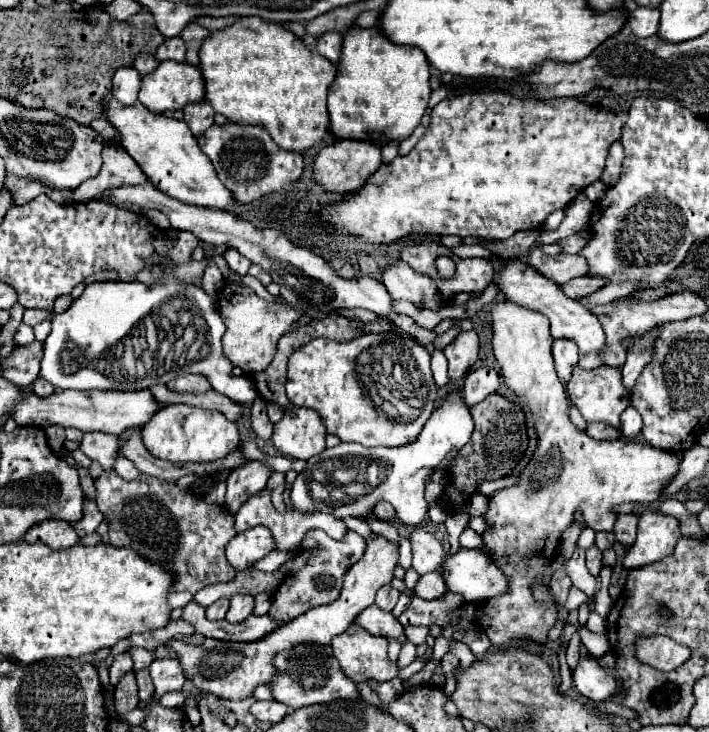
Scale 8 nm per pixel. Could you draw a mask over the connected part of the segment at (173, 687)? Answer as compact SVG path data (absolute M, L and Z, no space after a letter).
M162 658L162 660L154 660L150 664L150 676L152 676L152 682L154 682L154 698L148 706L154 706L160 702L160 698L168 692L176 692L184 686L186 678L184 678L184 672L180 668L178 662L174 662L174 658Z

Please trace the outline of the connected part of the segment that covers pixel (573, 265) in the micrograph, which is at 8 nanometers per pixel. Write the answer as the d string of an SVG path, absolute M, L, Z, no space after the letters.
M534 248L530 252L530 260L528 264L542 274L544 278L554 280L556 284L566 284L568 280L576 278L576 276L586 276L588 274L588 266L586 260L578 254L570 256L570 254L556 254L556 256L546 256L542 254L538 248Z

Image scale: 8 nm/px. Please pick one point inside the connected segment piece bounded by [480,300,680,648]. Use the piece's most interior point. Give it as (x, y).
(570, 472)

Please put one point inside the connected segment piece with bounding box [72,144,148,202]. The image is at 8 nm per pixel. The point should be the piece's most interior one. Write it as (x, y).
(119, 169)

